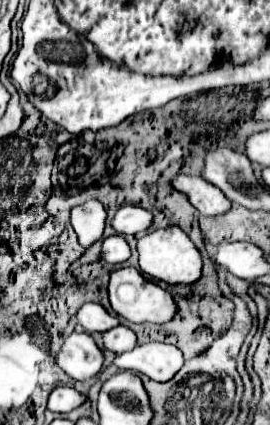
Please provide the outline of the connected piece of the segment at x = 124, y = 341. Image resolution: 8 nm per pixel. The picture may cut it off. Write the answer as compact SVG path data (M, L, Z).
M121 325L101 333L101 337L103 337L105 349L113 351L115 355L131 351L131 347L135 347L135 333L131 329L127 329L127 327L121 327Z

